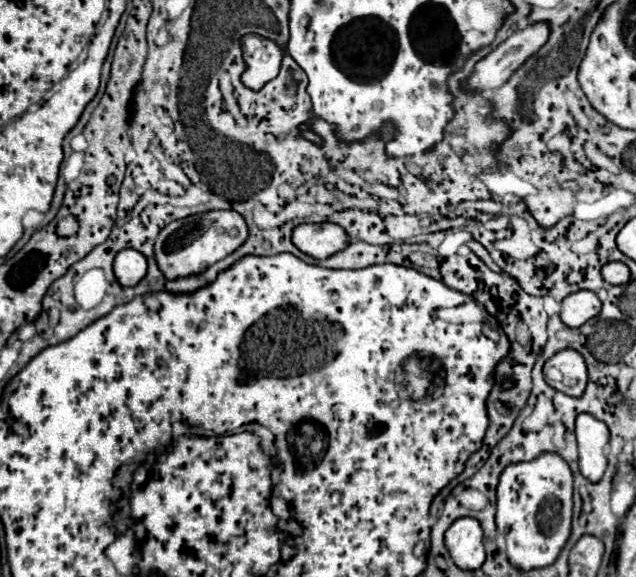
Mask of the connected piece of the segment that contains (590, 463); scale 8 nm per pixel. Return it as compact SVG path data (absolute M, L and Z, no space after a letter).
M580 414L576 418L576 439L582 475L590 481L598 481L606 469L606 455L602 449L608 443L608 427L591 414Z

